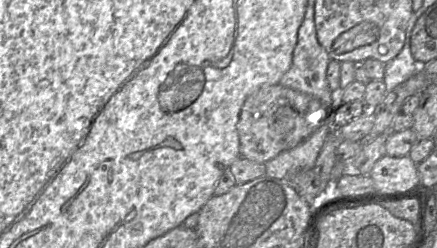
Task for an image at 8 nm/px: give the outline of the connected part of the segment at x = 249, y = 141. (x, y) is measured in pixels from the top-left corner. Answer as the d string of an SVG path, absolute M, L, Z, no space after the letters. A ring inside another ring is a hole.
M279 83L258 89L246 98L239 115L237 131L240 157L265 164L281 152L305 141L327 122L328 111L316 98Z

